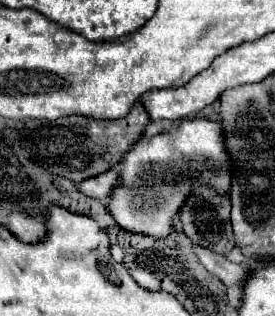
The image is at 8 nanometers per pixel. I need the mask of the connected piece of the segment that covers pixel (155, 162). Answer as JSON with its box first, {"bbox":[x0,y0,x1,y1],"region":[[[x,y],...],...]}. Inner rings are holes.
{"bbox":[104,117,230,239],"region":[[[208,117],[184,119],[154,137],[140,135],[124,155],[118,187],[114,187],[114,193],[104,201],[104,207],[120,229],[166,239],[174,229],[186,197],[190,197],[196,187],[210,185],[218,195],[230,193],[230,157],[224,141],[222,123]]]}

